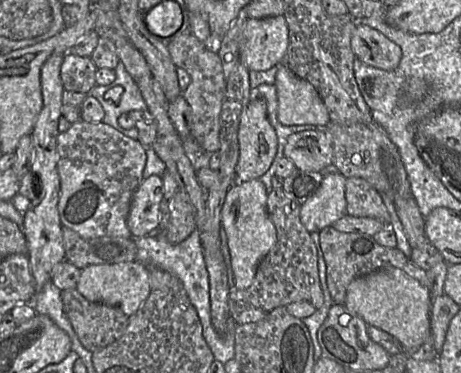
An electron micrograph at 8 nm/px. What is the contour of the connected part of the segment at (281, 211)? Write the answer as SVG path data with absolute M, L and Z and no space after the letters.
M283 188L273 189L267 198L267 211L277 231L277 240L261 260L252 284L243 290L231 288L228 296L230 316L239 324L257 322L278 307L295 302L309 302L316 310L324 303L318 271L318 252L301 222L301 206Z

